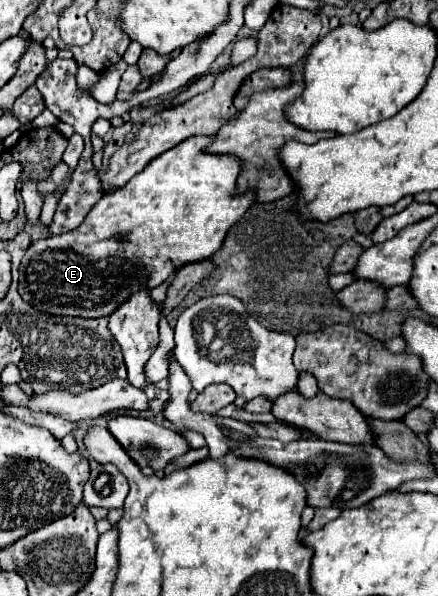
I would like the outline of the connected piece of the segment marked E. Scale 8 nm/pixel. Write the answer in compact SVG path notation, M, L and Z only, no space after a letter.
M211 136L187 138L183 144L159 154L141 174L137 174L127 186L105 194L85 216L79 228L61 236L43 238L33 242L19 266L19 294L25 302L33 304L45 314L55 316L79 316L79 318L101 318L109 316L131 292L139 288L157 288L167 282L177 268L207 260L221 248L223 238L231 224L255 204L251 192L235 196L235 184L241 162L235 156L207 154L205 148L211 144Z

